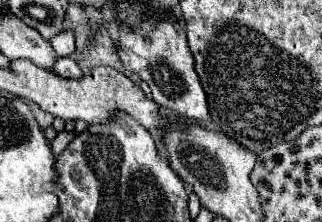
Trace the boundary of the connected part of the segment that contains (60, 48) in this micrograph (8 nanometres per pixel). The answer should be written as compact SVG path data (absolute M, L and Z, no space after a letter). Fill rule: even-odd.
M66 30L66 32L62 32L62 34L56 34L56 36L50 40L50 44L52 44L52 48L54 48L54 52L56 52L58 56L70 56L70 54L76 52L72 30Z

